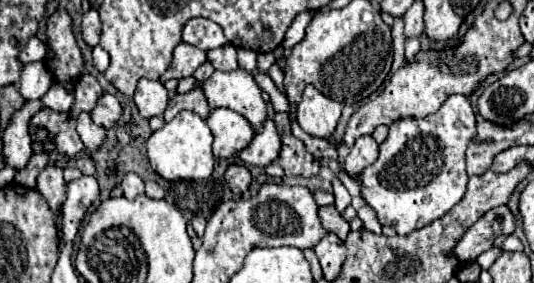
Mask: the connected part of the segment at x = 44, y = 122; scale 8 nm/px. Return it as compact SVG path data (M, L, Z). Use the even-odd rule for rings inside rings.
M44 107L32 117L30 131L38 125L46 127L48 139L56 141L56 151L62 157L72 157L82 149L82 141L76 133L76 121L68 119L66 113L56 113L56 111Z

